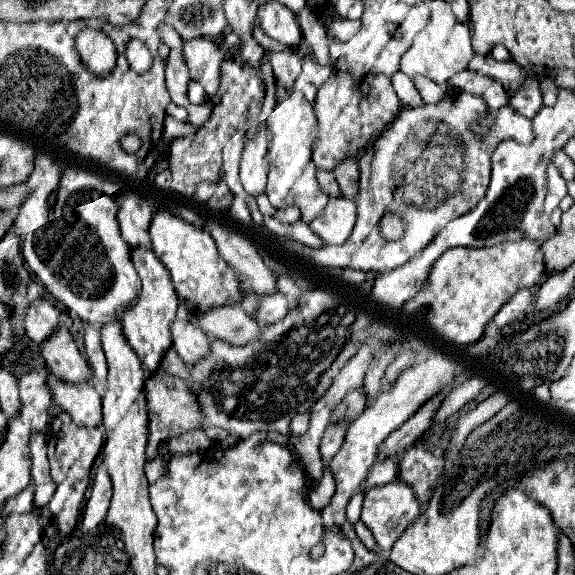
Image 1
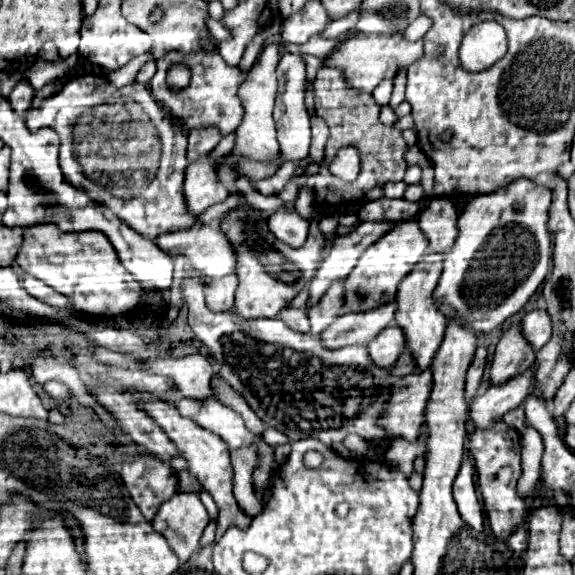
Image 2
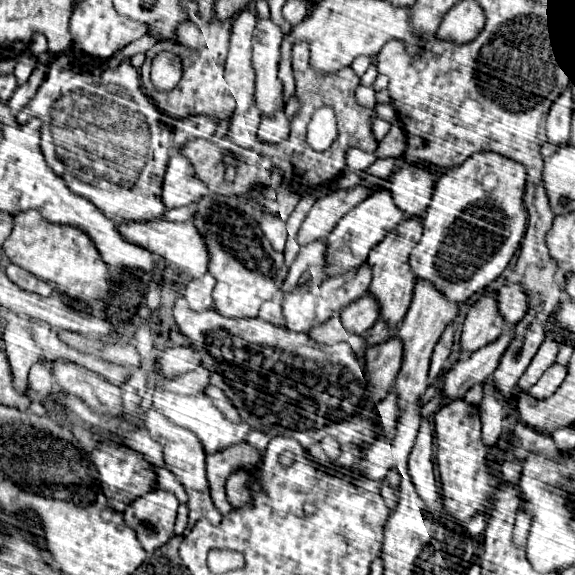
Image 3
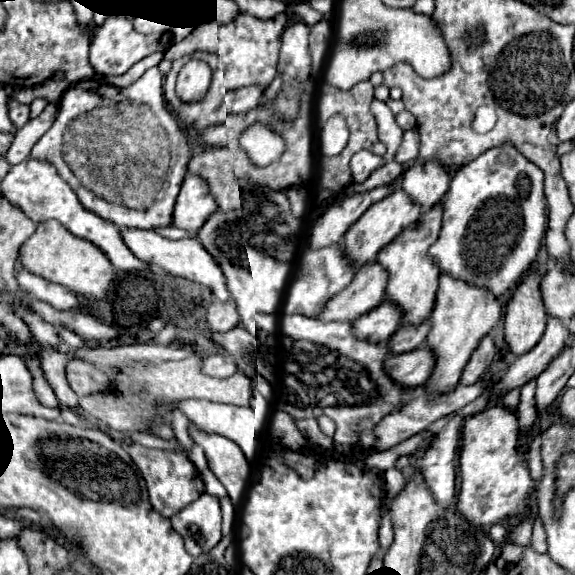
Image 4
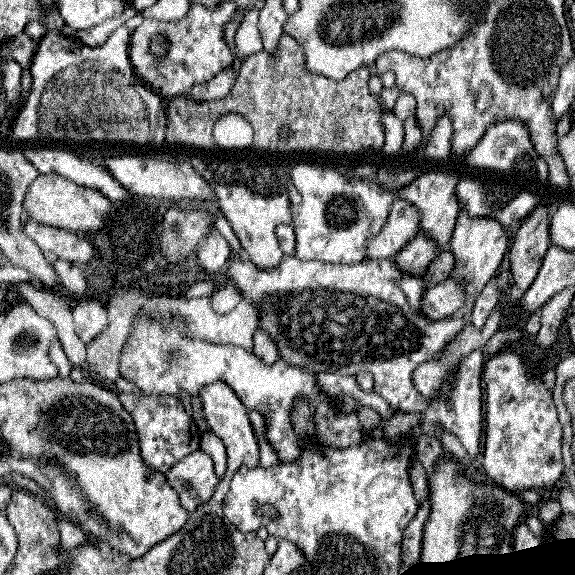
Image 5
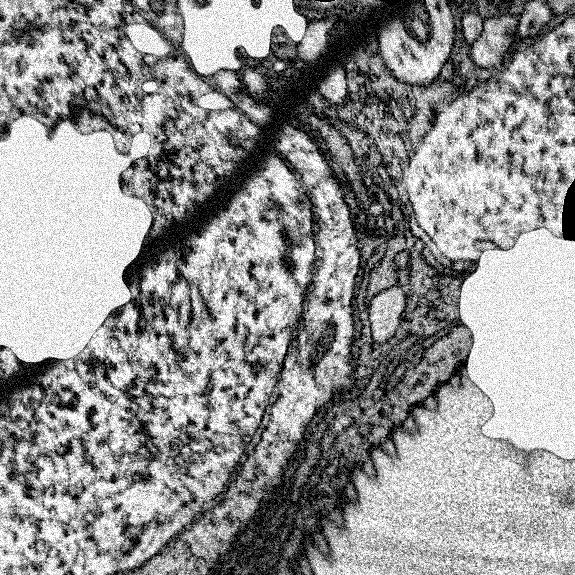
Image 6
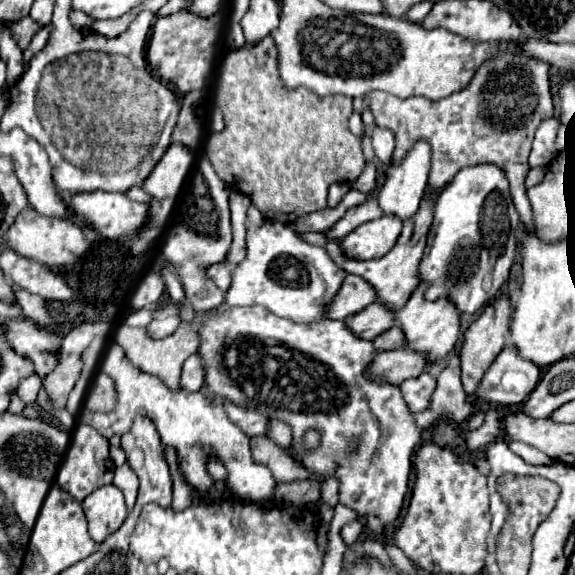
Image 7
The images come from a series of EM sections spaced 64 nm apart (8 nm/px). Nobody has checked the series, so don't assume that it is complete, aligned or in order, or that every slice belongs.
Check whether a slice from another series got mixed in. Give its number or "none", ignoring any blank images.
6

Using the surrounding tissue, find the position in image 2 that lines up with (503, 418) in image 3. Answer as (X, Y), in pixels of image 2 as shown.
(541, 440)

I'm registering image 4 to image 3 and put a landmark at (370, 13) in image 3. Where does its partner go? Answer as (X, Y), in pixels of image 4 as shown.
(386, 24)

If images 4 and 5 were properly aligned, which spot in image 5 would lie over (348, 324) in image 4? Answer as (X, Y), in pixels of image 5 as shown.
(381, 265)

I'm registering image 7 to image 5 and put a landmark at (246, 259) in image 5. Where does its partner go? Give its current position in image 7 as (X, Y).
(180, 294)

